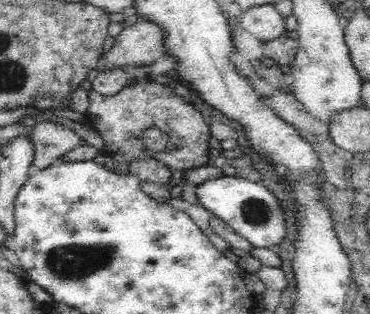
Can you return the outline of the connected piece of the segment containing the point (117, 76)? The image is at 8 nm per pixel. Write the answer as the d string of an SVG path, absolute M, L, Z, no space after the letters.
M138 67L136 69L128 69L128 71L123 71L123 69L113 69L100 72L97 77L90 82L91 91L95 93L100 93L105 97L110 97L119 93L124 87L133 81L136 77L143 77L146 79L151 73L152 69L148 67Z

